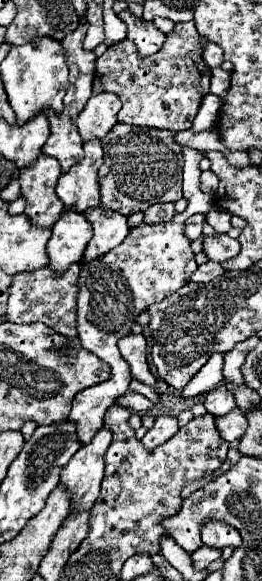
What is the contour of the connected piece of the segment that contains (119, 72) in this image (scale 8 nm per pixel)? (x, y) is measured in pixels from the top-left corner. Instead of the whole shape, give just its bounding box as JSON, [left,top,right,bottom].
[94,21,212,131]

